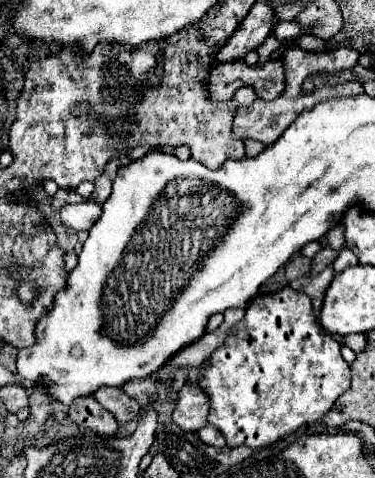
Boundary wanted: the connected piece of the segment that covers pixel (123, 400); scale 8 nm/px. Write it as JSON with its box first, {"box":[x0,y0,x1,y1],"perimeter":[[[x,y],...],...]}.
{"box":[93,387,141,425],"perimeter":[[[101,387],[101,391],[97,391],[93,397],[99,401],[99,405],[103,409],[107,409],[111,415],[115,415],[119,425],[129,423],[141,411],[139,403],[135,399],[131,399],[129,395],[125,395],[123,389],[117,389],[117,387]]]}

